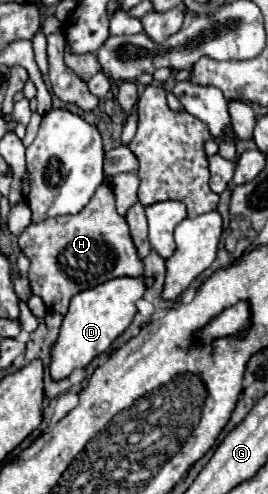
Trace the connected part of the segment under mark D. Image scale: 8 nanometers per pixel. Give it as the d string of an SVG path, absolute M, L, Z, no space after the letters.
M120 277L112 279L108 283L102 283L94 289L82 291L70 299L70 309L62 319L58 339L52 347L50 355L50 379L60 381L72 375L74 369L84 369L88 363L110 349L114 339L122 335L128 325L132 323L136 315L136 301L144 295L146 287L152 285L152 279L132 279L132 277Z

